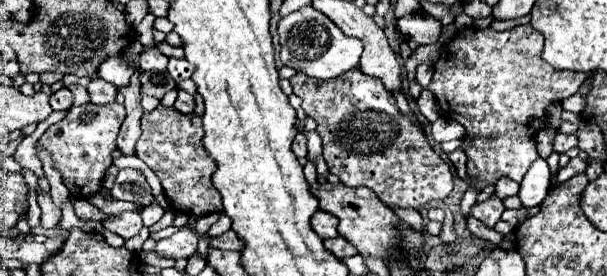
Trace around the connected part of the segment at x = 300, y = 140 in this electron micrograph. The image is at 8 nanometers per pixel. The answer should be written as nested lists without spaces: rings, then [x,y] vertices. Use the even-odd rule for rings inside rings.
[[[298,134],[298,136],[294,138],[292,152],[294,152],[294,154],[300,158],[300,160],[306,160],[306,156],[308,156],[308,148],[306,148],[306,136]]]

